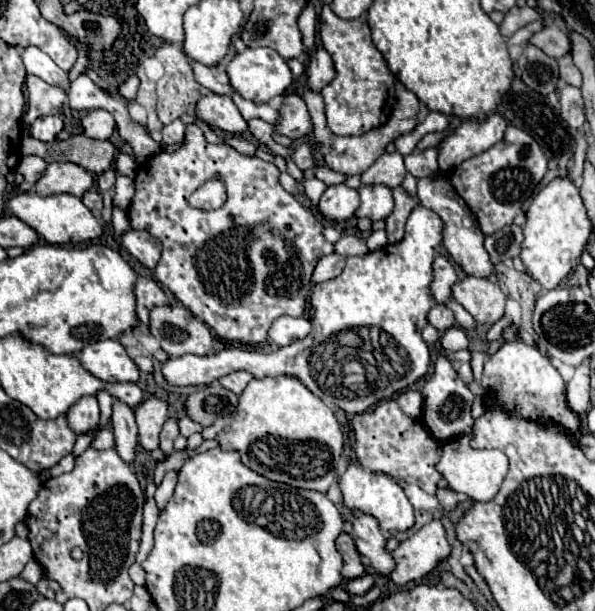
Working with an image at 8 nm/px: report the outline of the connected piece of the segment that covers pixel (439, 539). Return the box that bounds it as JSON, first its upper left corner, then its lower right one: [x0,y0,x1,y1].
[390,519,450,585]

